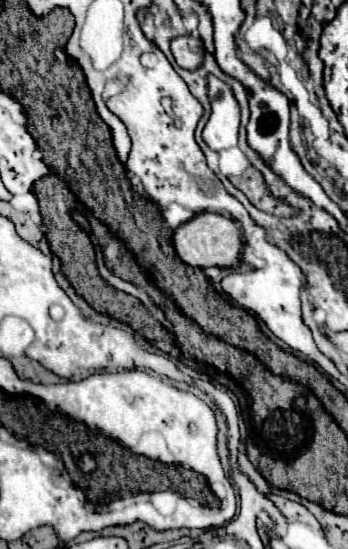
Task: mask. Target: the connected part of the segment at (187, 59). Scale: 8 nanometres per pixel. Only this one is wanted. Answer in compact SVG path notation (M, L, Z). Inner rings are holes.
M184 35L184 37L178 37L178 39L172 39L170 41L170 51L176 59L176 63L182 67L182 69L196 69L198 65L202 65L202 41L198 37L192 37L192 35Z

